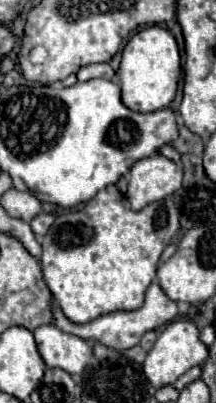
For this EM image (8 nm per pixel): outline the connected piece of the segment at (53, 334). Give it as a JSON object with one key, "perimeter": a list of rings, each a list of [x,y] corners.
{"perimeter":[[[45,324],[33,330],[41,358],[51,368],[63,368],[69,374],[81,374],[93,356],[93,346],[75,334],[59,330],[55,324]]]}

